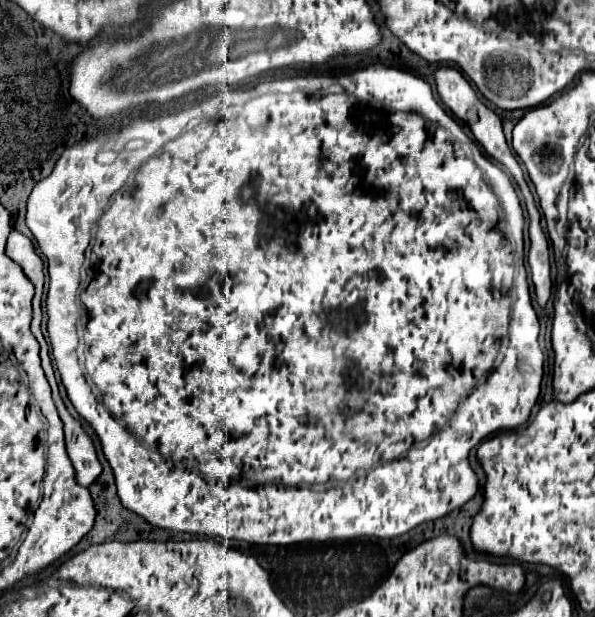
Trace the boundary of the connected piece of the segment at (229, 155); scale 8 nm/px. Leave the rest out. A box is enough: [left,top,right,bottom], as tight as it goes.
[27,64,543,546]

